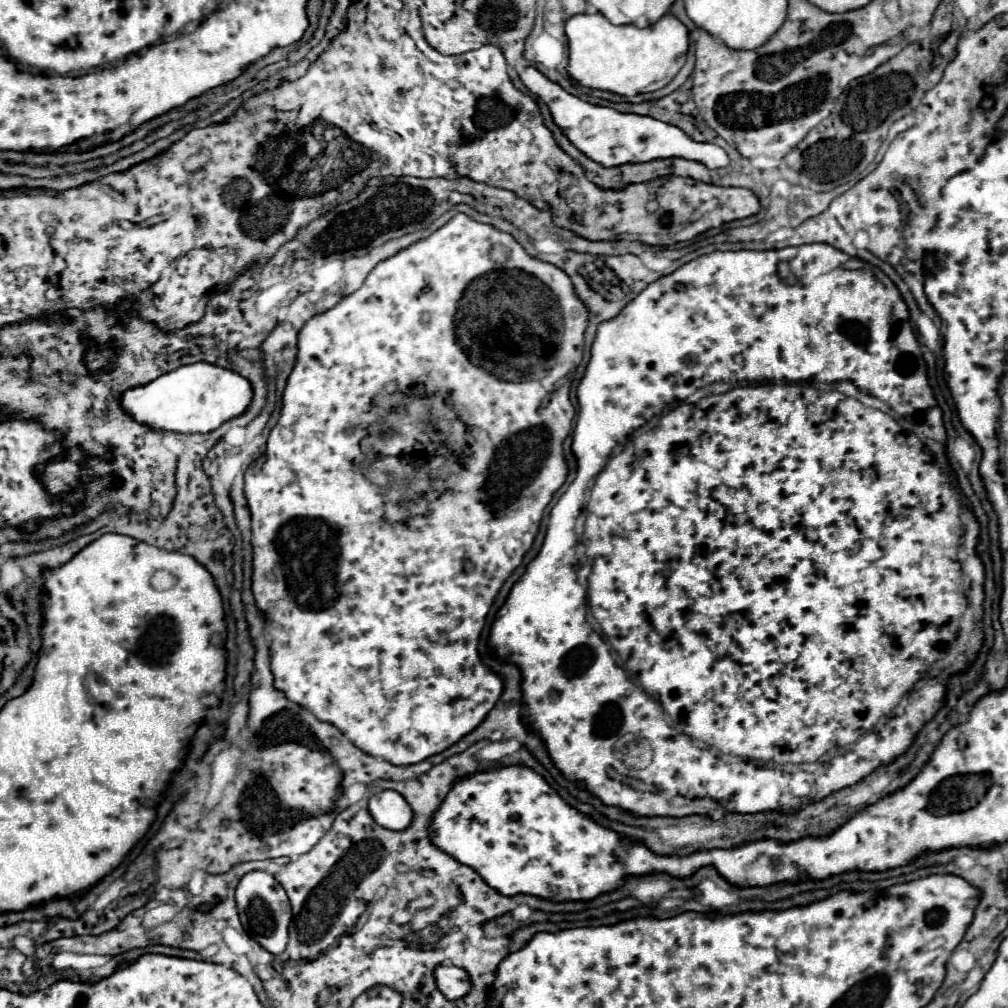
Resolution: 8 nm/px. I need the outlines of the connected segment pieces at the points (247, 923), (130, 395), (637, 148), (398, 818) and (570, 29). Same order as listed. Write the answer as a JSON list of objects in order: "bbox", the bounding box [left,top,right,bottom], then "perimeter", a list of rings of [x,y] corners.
[{"bbox":[235,871,291,955],"perimeter":[[[251,871],[243,875],[235,889],[235,901],[237,901],[243,929],[269,953],[273,955],[283,953],[287,947],[287,927],[291,921],[291,903],[287,899],[285,889],[277,883],[277,879],[267,871]]]},{"bbox":[119,363,253,433],"perimeter":[[[191,363],[163,373],[147,385],[123,391],[119,397],[119,407],[127,415],[131,415],[131,419],[153,431],[209,433],[221,423],[241,415],[251,399],[253,389],[249,381],[241,379],[241,375],[237,375],[235,371],[211,363]]]},{"bbox":[521,65,729,169],"perimeter":[[[529,65],[521,73],[521,81],[525,87],[541,97],[547,107],[551,109],[551,115],[555,123],[563,129],[563,133],[569,137],[569,141],[589,155],[589,159],[601,163],[603,167],[617,167],[621,163],[645,163],[653,159],[667,159],[667,157],[683,157],[703,163],[709,169],[719,169],[729,163],[727,153],[715,145],[715,143],[697,143],[693,141],[683,129],[669,125],[665,121],[647,117],[647,115],[635,115],[635,113],[619,113],[611,107],[591,105],[571,93],[567,93],[561,85],[547,79],[537,67]]]},{"bbox":[369,791,413,831],"perimeter":[[[379,791],[369,797],[369,815],[385,829],[401,831],[409,827],[413,819],[413,811],[409,811],[409,803],[397,791]]]},{"bbox":[565,13,689,97],"perimeter":[[[583,13],[567,21],[565,33],[569,39],[567,73],[585,87],[613,91],[625,97],[665,87],[685,65],[689,49],[689,31],[671,13],[645,29],[635,25],[613,25],[601,13]]]}]

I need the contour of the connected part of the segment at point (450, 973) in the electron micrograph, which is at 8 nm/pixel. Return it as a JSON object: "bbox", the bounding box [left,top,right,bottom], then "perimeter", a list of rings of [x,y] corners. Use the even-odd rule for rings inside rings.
{"bbox":[433,965,469,1001],"perimeter":[[[437,965],[435,971],[433,971],[433,977],[435,977],[437,989],[449,1001],[455,1001],[461,995],[465,995],[465,991],[469,991],[469,977],[459,967],[453,967],[453,965]]]}

